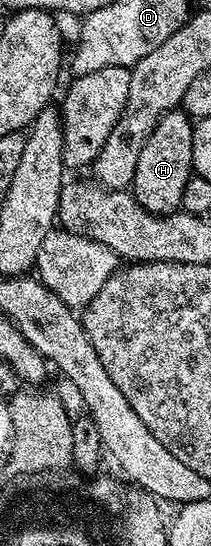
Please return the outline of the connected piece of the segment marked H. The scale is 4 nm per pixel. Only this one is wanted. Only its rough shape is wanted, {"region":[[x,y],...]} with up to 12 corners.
{"region":[[166,112],[130,191],[155,216],[184,203],[194,175],[193,121]]}

